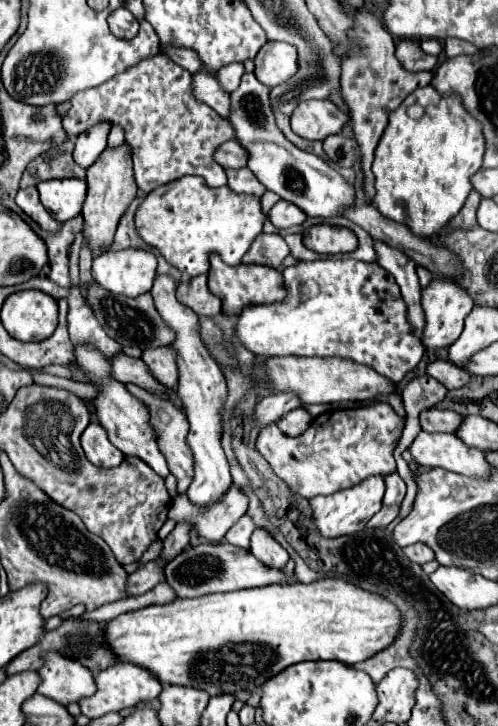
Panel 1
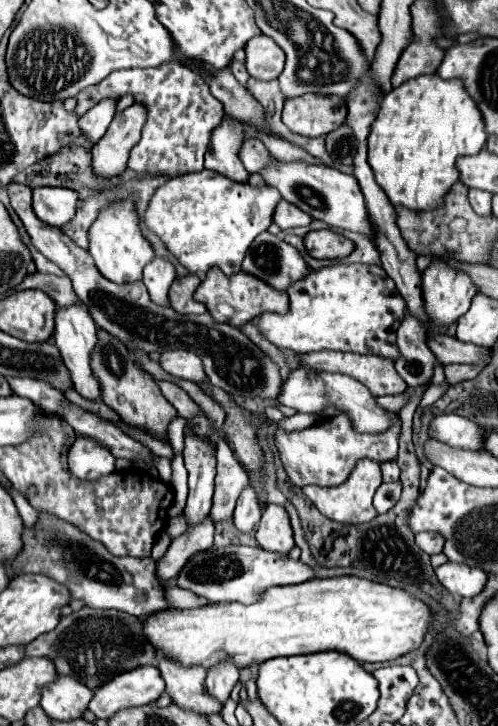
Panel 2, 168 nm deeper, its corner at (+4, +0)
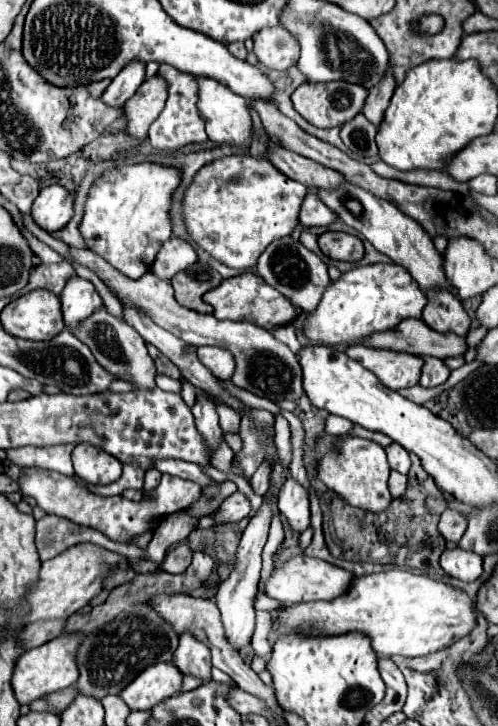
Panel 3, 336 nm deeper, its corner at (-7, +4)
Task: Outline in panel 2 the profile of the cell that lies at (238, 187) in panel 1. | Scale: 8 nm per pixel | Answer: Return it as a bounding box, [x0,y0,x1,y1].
[204,115,248,181]

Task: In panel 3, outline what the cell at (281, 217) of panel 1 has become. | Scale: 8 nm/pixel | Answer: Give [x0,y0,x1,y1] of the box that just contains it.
[299,193,337,227]

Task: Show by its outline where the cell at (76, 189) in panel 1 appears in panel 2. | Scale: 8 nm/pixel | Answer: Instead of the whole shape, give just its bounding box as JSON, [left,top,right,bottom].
[32,187,78,227]

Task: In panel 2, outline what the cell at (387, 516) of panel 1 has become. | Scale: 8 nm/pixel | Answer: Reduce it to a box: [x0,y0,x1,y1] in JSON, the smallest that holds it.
[374,481,402,513]

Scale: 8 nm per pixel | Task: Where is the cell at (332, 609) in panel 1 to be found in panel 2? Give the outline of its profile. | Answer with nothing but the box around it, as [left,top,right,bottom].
[144,577,432,667]

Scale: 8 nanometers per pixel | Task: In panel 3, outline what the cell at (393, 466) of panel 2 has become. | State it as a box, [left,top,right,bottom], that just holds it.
[385,443,411,475]

